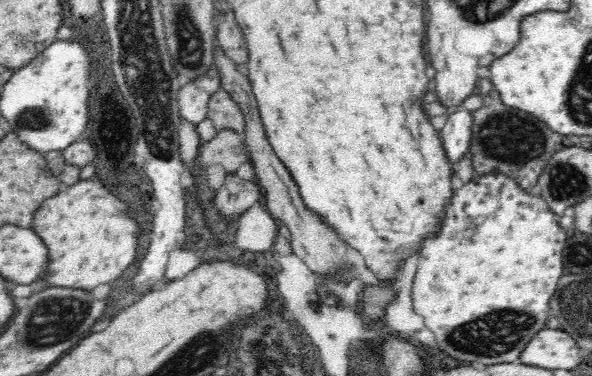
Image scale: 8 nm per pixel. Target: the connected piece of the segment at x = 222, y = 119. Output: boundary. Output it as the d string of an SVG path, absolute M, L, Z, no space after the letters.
M222 88L210 97L207 118L212 121L216 134L224 129L242 133L245 128L244 115L239 105Z

